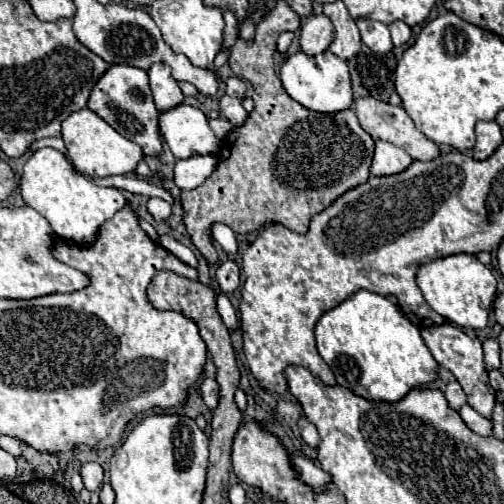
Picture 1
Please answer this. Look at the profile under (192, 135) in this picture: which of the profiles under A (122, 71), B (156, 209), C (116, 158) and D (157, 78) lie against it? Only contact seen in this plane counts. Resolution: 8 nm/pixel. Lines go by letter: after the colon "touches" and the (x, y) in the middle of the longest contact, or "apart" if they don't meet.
A: touches (159, 126)
B: apart
C: apart
D: touches (172, 108)

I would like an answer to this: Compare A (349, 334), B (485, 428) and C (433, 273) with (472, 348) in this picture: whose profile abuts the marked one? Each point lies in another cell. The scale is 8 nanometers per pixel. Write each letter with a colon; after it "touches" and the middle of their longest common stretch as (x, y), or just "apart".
A: touches (428, 349)
B: touches (478, 412)
C: touches (457, 325)

